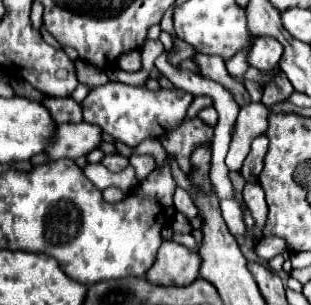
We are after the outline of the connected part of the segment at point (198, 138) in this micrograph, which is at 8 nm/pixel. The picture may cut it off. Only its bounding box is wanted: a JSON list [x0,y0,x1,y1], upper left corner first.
[159,117,214,172]

